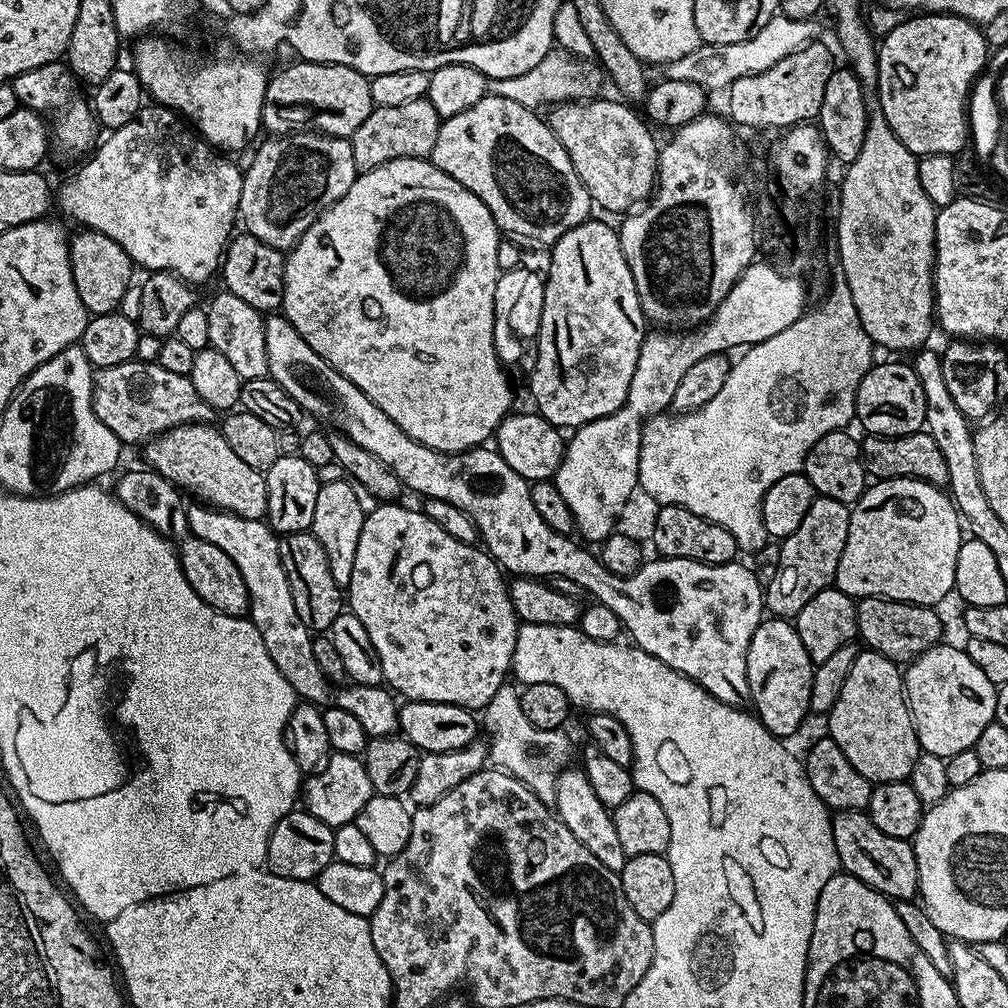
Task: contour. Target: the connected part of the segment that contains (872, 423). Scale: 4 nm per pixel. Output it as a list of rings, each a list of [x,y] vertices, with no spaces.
[[[892,358],[889,364],[873,363],[872,369],[862,378],[856,391],[856,420],[869,436],[905,436],[924,428],[926,418],[926,394],[922,394],[922,382],[911,363],[899,364],[899,359]]]

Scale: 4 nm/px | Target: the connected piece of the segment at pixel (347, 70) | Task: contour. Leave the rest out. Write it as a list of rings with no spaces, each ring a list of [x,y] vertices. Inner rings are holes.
[[[300,60],[296,64],[288,64],[280,73],[273,75],[268,81],[265,105],[276,108],[313,108],[316,113],[312,120],[319,131],[328,136],[350,138],[362,122],[372,113],[373,103],[370,94],[372,85],[369,77],[358,70],[341,64],[319,64],[313,60]]]

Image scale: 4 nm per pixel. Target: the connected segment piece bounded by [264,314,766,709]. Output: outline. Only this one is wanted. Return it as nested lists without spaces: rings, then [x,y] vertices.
[[[272,314],[265,319],[266,356],[268,358],[268,375],[309,417],[329,424],[329,429],[342,432],[362,450],[370,450],[374,458],[382,458],[394,474],[398,474],[401,485],[412,492],[421,492],[424,498],[442,498],[450,502],[450,506],[458,506],[458,510],[466,513],[474,522],[478,540],[489,556],[500,565],[505,573],[516,578],[570,578],[578,582],[586,590],[591,599],[602,606],[610,606],[614,614],[618,614],[620,627],[628,632],[631,643],[635,647],[646,650],[658,662],[666,662],[670,670],[678,670],[686,678],[690,678],[698,686],[702,686],[718,702],[729,704],[735,708],[747,709],[752,702],[750,682],[746,678],[746,650],[750,650],[750,638],[754,638],[754,630],[758,630],[760,621],[765,619],[766,605],[764,602],[764,586],[759,575],[739,561],[724,564],[706,564],[694,562],[692,559],[655,558],[649,559],[634,574],[619,576],[601,562],[595,551],[587,552],[583,543],[575,544],[571,535],[555,532],[538,514],[532,497],[532,484],[521,478],[500,456],[500,453],[488,446],[472,448],[468,452],[439,452],[430,446],[422,446],[410,434],[401,430],[393,420],[354,382],[350,382],[334,366],[330,366],[310,346],[306,346],[306,338],[290,326],[290,322],[282,314]]]

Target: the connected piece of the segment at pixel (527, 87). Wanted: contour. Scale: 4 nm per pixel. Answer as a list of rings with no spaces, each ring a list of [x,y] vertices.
[[[553,50],[534,66],[534,70],[526,70],[526,74],[518,74],[518,78],[502,78],[489,80],[488,91],[491,95],[502,98],[514,98],[527,108],[536,110],[543,106],[551,106],[557,102],[587,102],[597,95],[600,88],[602,72],[595,63],[584,58],[568,55],[563,50]]]

